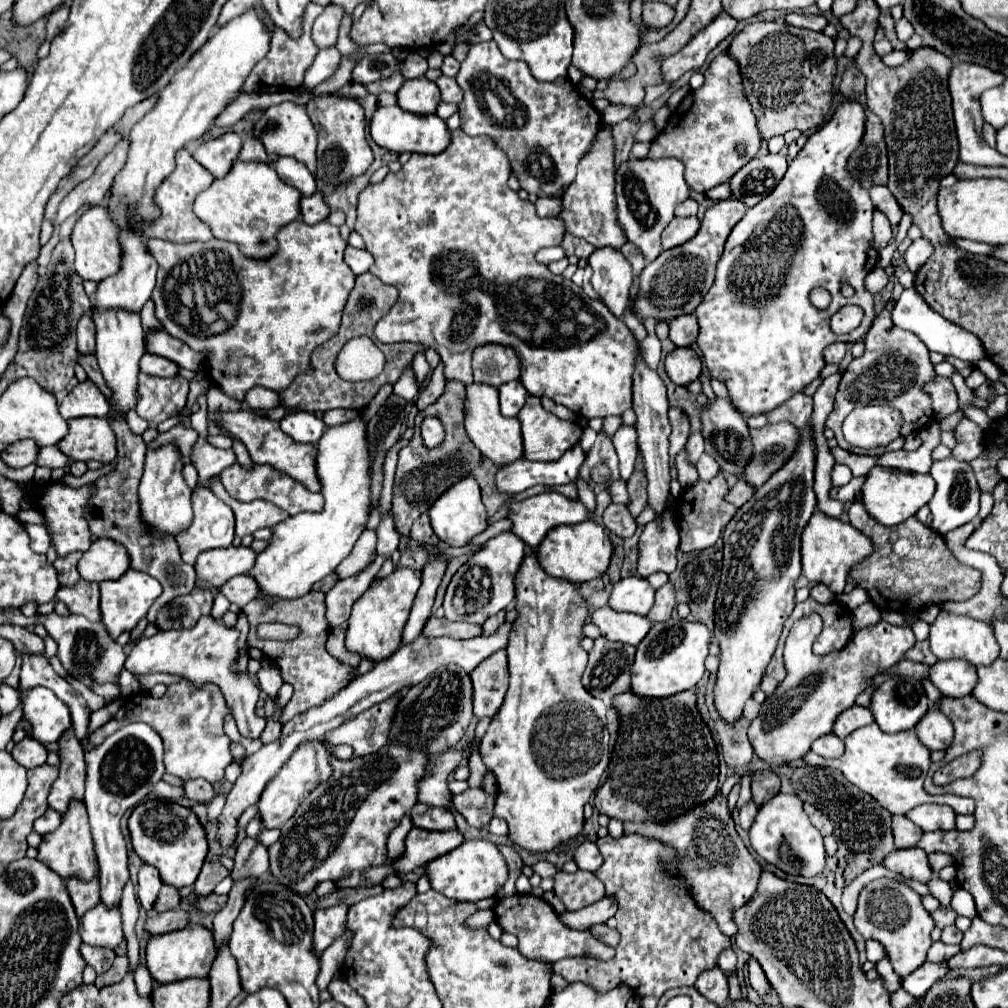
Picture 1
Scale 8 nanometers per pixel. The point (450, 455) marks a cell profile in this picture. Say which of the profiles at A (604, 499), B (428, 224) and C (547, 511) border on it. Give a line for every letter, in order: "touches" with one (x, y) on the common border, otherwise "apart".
A: apart
B: touches (456, 379)
C: apart

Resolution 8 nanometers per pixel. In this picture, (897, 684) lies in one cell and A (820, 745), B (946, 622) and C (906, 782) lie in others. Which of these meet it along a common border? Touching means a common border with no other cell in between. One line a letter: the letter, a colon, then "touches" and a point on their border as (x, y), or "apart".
A: apart
B: apart
C: touches (890, 733)

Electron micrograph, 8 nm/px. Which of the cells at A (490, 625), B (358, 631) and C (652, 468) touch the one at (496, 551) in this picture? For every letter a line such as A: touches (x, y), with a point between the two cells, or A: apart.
A: touches (491, 616)
B: apart
C: apart

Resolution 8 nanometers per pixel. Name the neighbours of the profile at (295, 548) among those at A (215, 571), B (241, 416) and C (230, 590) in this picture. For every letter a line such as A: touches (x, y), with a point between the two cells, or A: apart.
A: touches (254, 563)
B: touches (316, 471)
C: touches (256, 583)

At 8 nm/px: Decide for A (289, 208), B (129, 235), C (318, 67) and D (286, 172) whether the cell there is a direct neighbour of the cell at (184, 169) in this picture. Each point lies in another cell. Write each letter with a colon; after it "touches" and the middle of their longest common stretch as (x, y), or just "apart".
A: touches (197, 215)
B: touches (156, 191)
C: apart
D: apart

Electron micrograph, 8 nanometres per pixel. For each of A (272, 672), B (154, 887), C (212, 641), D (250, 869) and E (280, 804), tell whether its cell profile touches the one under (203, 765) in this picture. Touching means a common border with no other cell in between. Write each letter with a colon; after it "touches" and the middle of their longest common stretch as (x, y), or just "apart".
A: apart
B: apart
C: touches (214, 686)
D: apart
E: apart

